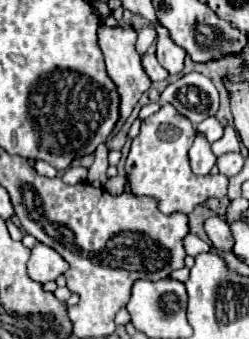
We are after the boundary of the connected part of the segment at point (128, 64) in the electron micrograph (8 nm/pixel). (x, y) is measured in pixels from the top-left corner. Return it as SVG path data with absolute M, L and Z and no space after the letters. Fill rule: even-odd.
M100 26L98 30L98 40L100 40L100 48L104 52L104 58L106 58L106 72L108 76L114 80L114 84L118 86L118 92L120 92L120 118L118 120L118 126L115 126L111 138L115 136L120 130L125 120L131 115L136 102L138 102L140 96L150 88L152 80L148 78L148 74L144 72L142 68L142 62L140 62L140 54L136 52L134 44L136 44L136 32L126 26L126 28L108 28L108 26Z

